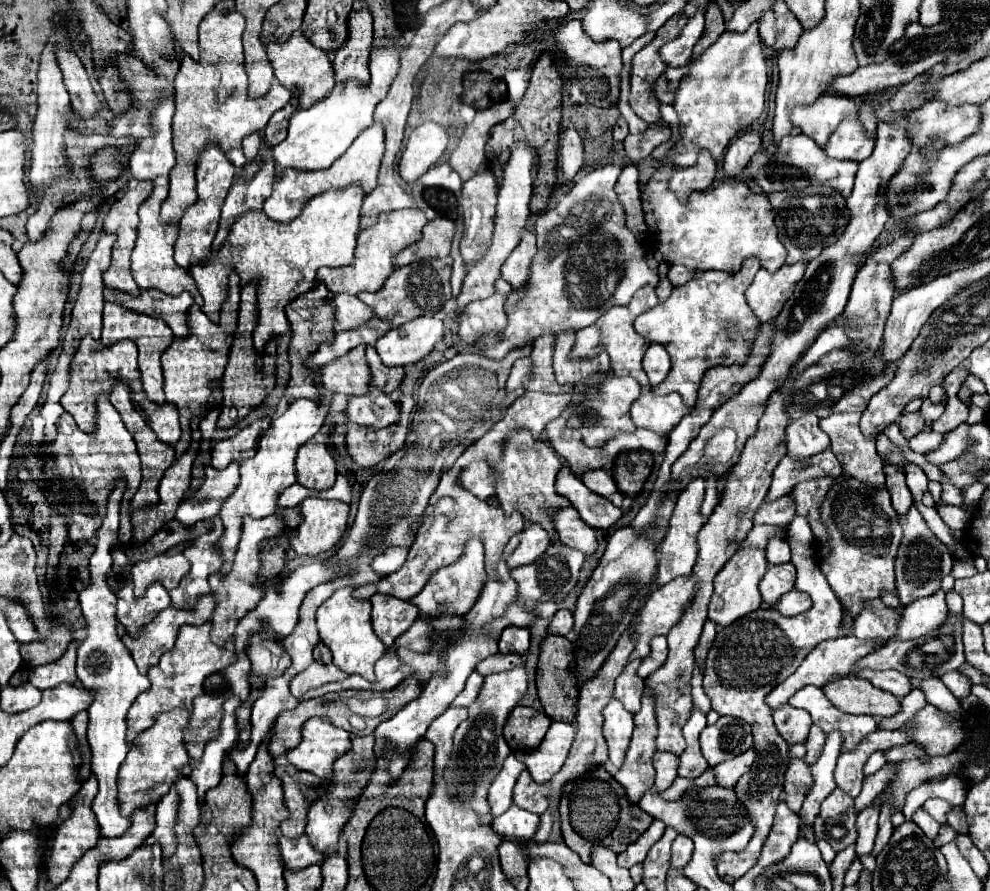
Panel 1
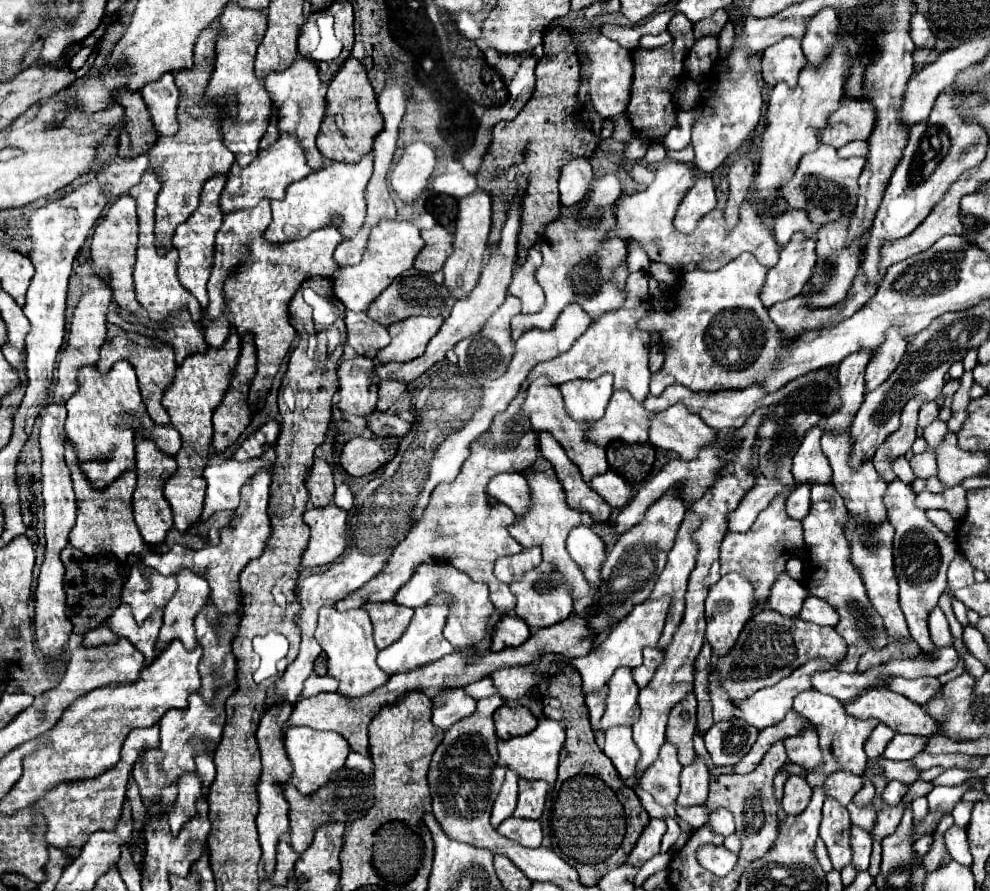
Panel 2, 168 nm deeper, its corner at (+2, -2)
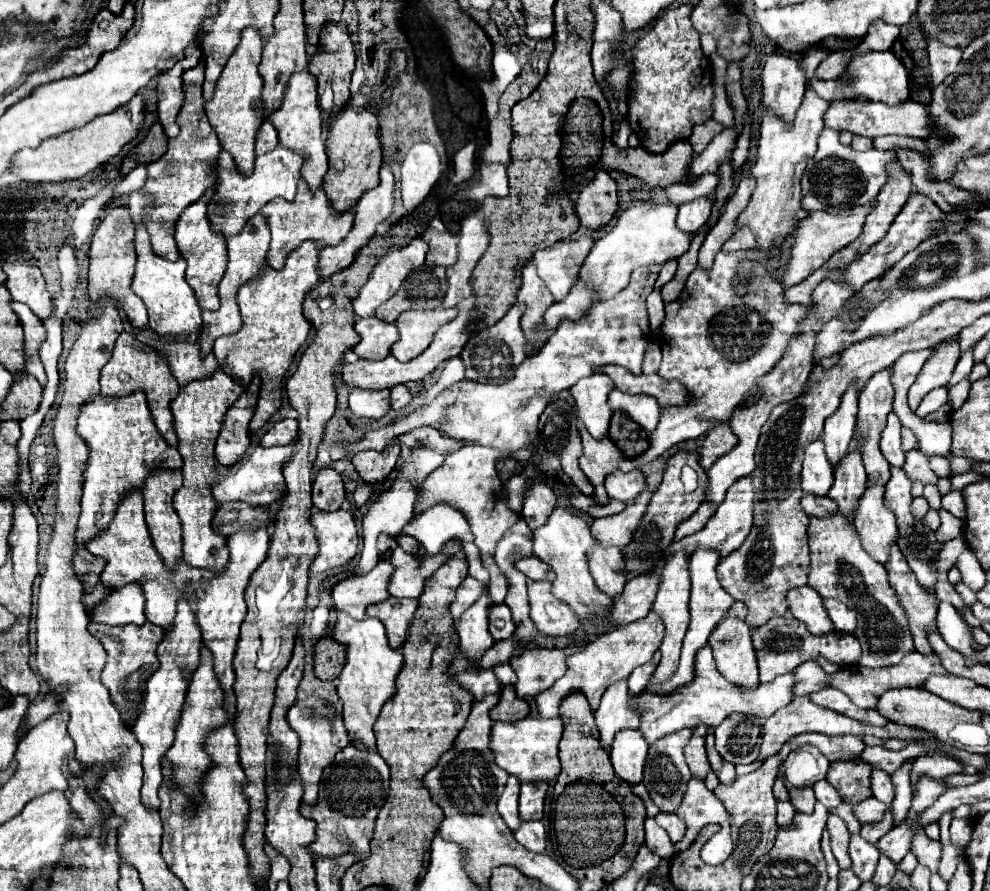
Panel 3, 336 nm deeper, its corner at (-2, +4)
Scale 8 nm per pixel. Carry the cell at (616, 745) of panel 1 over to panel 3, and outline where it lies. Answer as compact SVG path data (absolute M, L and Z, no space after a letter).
M620 730L610 748L610 760L618 778L636 784L642 780L648 742L638 730Z

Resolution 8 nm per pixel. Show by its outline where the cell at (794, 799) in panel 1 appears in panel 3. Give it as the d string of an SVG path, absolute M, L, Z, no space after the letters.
M810 786L790 788L788 794L790 794L792 806L794 806L798 812L812 812L812 808L814 808L814 804L816 804L816 798L814 798L814 790L812 790Z

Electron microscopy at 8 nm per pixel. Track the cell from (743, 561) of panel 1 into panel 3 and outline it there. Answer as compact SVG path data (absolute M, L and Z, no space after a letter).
M736 616L722 618L712 630L708 644L712 646L716 666L726 680L746 688L756 688L756 684L760 684L750 626L744 620Z

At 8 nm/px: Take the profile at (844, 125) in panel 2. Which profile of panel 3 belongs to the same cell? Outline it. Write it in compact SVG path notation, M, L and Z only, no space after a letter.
M836 100L830 104L828 112L824 114L824 124L836 132L852 132L858 136L888 136L888 134L900 134L900 136L912 136L912 138L924 138L928 136L928 110L926 106L906 100L896 106L888 106L882 102L862 102L862 100Z

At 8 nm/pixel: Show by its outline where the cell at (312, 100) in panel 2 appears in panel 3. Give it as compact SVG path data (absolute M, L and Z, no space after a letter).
M308 70L294 72L286 84L282 106L274 110L268 120L278 130L280 144L286 144L286 148L292 148L304 158L302 166L302 178L310 184L310 188L318 188L322 184L324 174L328 172L328 156L324 150L322 140L322 110L318 104L318 92L316 92L316 76L312 76Z

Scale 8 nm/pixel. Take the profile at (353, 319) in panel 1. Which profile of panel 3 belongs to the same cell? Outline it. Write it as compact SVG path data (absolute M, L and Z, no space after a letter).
M374 316L356 318L354 330L358 332L360 342L352 350L360 358L368 358L368 360L382 360L384 356L388 356L390 346L398 340L398 328Z

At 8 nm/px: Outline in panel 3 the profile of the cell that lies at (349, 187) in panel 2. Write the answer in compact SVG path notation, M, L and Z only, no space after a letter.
M300 178L298 180L298 192L296 198L292 202L284 200L284 198L276 198L270 200L264 208L262 208L264 216L268 216L268 226L272 232L272 242L270 242L270 250L268 250L268 262L274 268L282 268L284 266L284 256L292 250L296 250L304 240L320 240L324 242L324 246L336 246L340 244L348 232L354 226L354 210L346 210L346 212L336 212L332 208L332 202L328 200L324 188L320 186L316 192L308 188L306 180Z

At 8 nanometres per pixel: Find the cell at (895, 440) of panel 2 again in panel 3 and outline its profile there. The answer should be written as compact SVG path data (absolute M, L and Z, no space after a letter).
M950 342L950 344L940 344L932 356L926 360L922 372L918 374L916 382L910 386L908 391L908 404L912 412L916 412L916 408L920 406L920 402L924 400L924 396L938 388L938 386L946 386L954 366L960 358L960 348L958 342Z

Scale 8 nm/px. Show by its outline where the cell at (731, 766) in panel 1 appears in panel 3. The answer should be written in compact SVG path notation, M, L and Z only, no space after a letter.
M796 696L786 708L780 708L774 716L770 716L764 724L764 732L762 732L762 746L760 746L760 754L758 754L758 762L766 760L768 756L774 756L784 742L788 742L790 738L804 734L804 732L818 732L818 734L826 734L826 736L844 736L844 734L854 734L854 736L864 736L864 734L872 734L878 738L896 738L896 736L932 736L926 734L924 730L918 728L908 728L908 726L900 726L894 722L888 722L888 726L884 728L876 728L876 726L866 726L860 724L858 720L852 720L848 716L840 716L838 712L832 712L828 708L820 708L816 704L812 704L812 700L808 700L808 696Z

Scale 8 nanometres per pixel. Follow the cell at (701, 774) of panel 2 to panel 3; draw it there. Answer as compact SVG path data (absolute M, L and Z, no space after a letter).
M694 777L687 784L687 790L680 806L676 808L676 814L686 822L684 838L674 844L676 852L682 852L684 848L688 848L694 842L696 834L706 824L720 824L722 828L730 828L728 812L724 810L722 802L706 788L703 780Z

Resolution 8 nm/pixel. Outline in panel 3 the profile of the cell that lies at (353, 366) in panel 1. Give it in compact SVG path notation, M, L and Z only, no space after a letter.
M352 388L348 404L350 404L350 410L356 416L382 418L390 408L390 390L360 390L360 388Z

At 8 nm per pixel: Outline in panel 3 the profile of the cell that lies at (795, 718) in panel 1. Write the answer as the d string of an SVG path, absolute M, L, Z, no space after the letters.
M804 744L796 748L782 763L779 775L784 774L786 786L812 786L818 780L826 778L830 768L828 758L812 744Z

